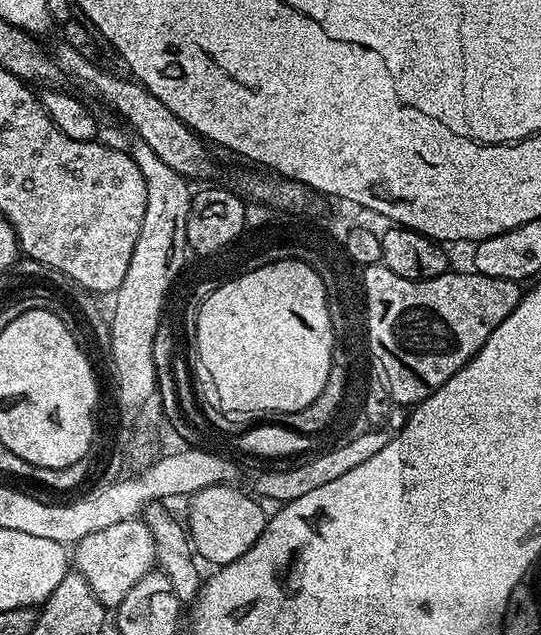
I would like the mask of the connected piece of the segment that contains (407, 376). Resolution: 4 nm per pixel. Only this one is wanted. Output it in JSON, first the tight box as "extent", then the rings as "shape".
{"extent":[364,264,522,407],"shape":[[[384,264],[364,269],[365,300],[371,302],[372,348],[383,362],[397,406],[415,407],[438,391],[490,339],[494,327],[518,307],[522,296],[519,284],[510,279],[494,279],[475,271],[449,271],[434,279],[402,279]]]}

